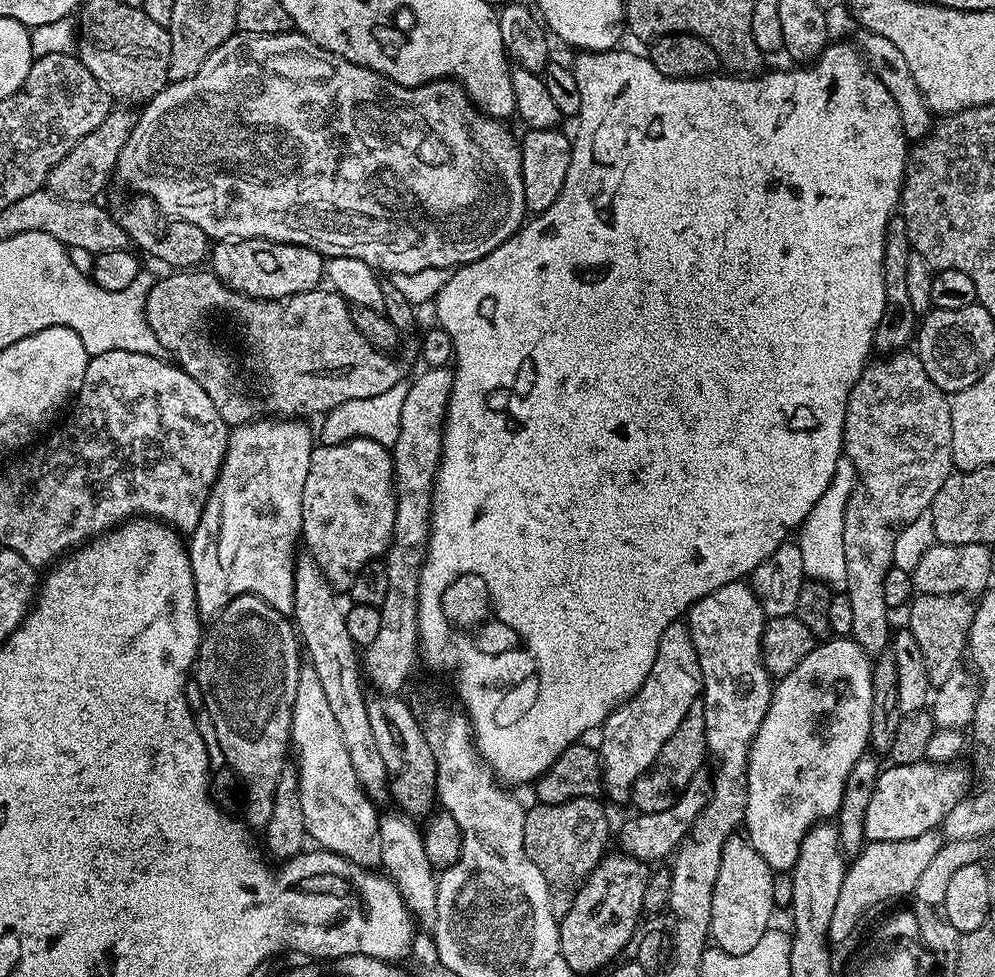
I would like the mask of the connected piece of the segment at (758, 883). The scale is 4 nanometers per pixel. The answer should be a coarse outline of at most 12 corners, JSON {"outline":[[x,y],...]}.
{"outline":[[729,836],[711,896],[709,935],[738,957],[776,910],[774,875]]}

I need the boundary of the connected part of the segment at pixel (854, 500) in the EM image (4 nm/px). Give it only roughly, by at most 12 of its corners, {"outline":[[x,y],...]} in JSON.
{"outline":[[915,351],[848,395],[851,639],[890,644],[895,540],[954,471],[949,397]]}

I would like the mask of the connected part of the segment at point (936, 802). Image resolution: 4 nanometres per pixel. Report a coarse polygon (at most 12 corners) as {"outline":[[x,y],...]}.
{"outline":[[960,762],[885,767],[865,841],[939,829],[969,795]]}

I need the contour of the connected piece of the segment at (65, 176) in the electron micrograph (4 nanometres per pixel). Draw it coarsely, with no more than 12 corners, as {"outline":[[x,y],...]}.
{"outline":[[113,107],[50,170],[47,191],[93,203],[117,171],[137,113]]}

